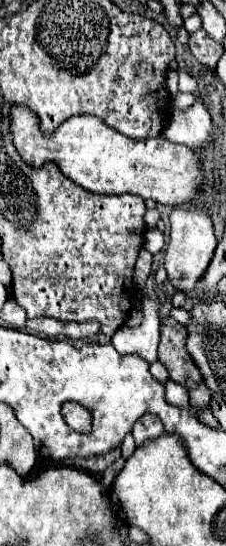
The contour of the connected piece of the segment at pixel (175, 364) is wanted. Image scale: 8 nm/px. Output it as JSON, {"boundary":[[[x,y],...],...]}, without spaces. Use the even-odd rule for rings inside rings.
{"boundary":[[[172,317],[162,319],[160,329],[160,345],[158,345],[158,359],[170,371],[170,379],[188,387],[190,405],[194,409],[208,407],[210,393],[202,381],[198,367],[194,365],[192,357],[186,351],[186,327]]]}

